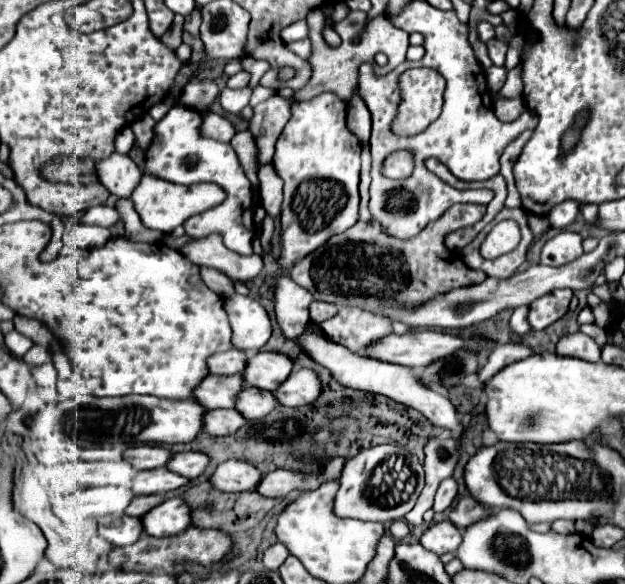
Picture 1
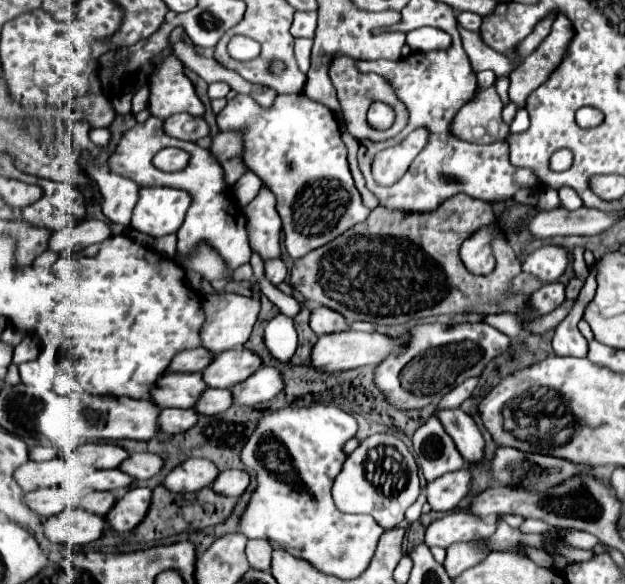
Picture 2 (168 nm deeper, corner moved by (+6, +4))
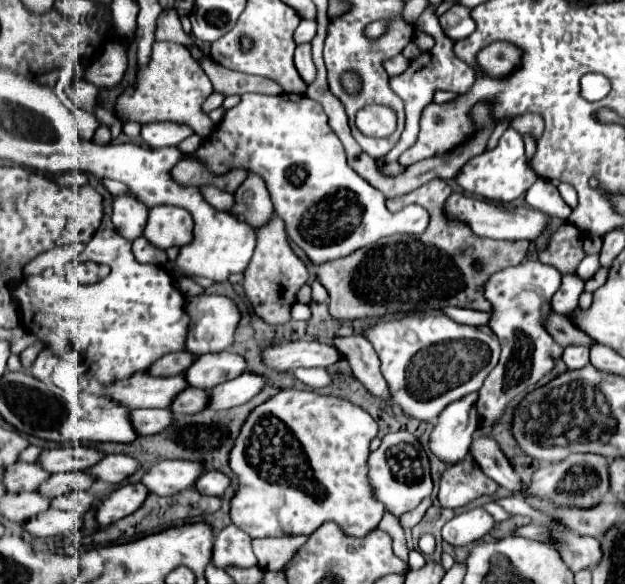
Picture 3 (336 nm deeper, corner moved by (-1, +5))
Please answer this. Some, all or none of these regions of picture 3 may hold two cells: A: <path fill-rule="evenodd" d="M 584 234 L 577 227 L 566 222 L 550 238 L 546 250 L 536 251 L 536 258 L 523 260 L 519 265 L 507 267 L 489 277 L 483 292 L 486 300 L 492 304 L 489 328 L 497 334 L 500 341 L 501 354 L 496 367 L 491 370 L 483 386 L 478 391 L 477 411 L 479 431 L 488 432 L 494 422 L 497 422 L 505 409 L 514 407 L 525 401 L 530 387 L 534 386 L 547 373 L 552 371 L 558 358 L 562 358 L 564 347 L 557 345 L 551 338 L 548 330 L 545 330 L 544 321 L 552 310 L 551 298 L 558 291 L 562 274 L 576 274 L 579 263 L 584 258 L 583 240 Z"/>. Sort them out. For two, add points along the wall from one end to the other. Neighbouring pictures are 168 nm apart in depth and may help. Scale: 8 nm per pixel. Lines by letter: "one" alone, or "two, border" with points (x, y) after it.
A: two, border (536, 258), (551, 264), (561, 274)

